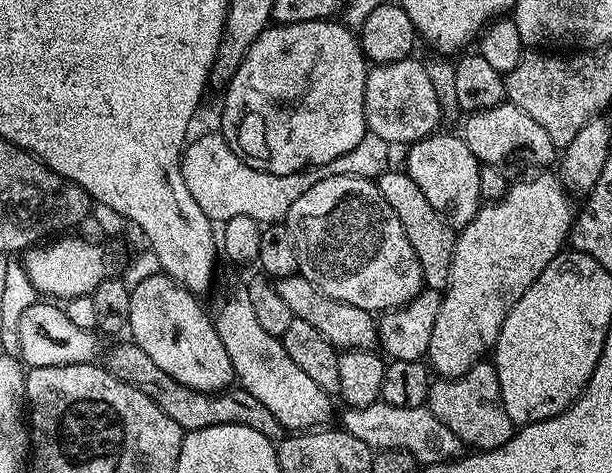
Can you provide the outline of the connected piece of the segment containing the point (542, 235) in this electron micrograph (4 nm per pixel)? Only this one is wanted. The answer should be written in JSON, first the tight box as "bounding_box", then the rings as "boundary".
{"bounding_box":[427,170,575,380],"boundary":[[[541,170],[526,175],[529,177],[518,184],[517,181],[510,183],[503,198],[482,203],[469,225],[456,233],[449,285],[443,289],[439,318],[435,318],[435,330],[431,330],[427,353],[427,363],[438,377],[457,380],[494,351],[499,330],[507,314],[511,314],[515,302],[527,294],[539,274],[543,274],[543,270],[547,270],[550,262],[566,247],[575,219],[575,204],[573,208],[569,201],[570,193],[562,184],[560,175],[553,173],[552,176],[551,173],[549,170]]]}

